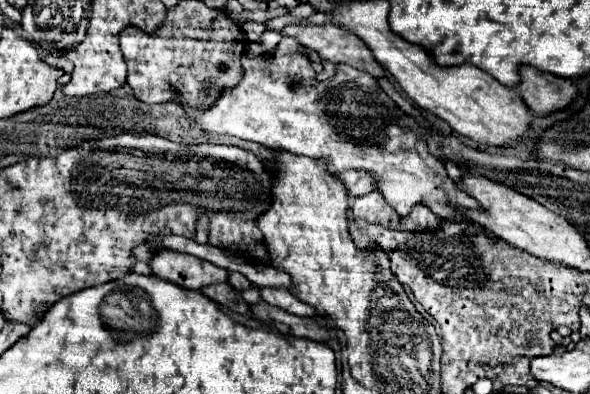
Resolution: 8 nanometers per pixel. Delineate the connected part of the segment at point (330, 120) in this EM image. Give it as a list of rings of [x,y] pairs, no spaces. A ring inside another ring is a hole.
[[[284,36],[280,46],[270,52],[270,60],[268,54],[256,58],[242,56],[244,78],[240,84],[224,90],[208,110],[186,108],[188,118],[206,132],[228,134],[258,142],[270,150],[286,150],[290,154],[326,160],[330,172],[364,170],[376,180],[376,190],[398,216],[408,216],[416,204],[422,204],[442,220],[470,222],[462,212],[480,210],[480,204],[448,178],[444,164],[428,154],[426,144],[420,142],[414,132],[404,132],[394,122],[388,124],[388,114],[392,118],[400,108],[378,86],[376,78],[368,72],[338,64],[336,76],[344,80],[346,100],[320,100],[316,96],[316,72],[308,56],[294,54],[302,46],[292,46],[292,40],[294,38]],[[292,80],[300,80],[300,88],[292,90]]]

